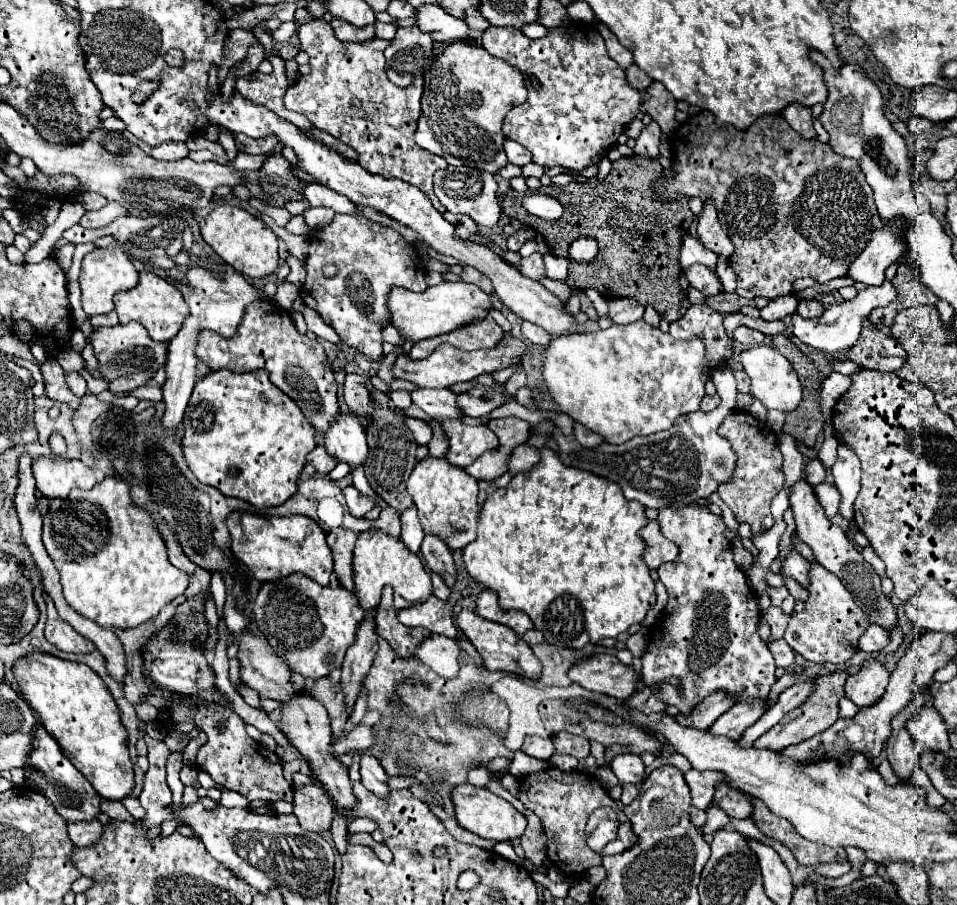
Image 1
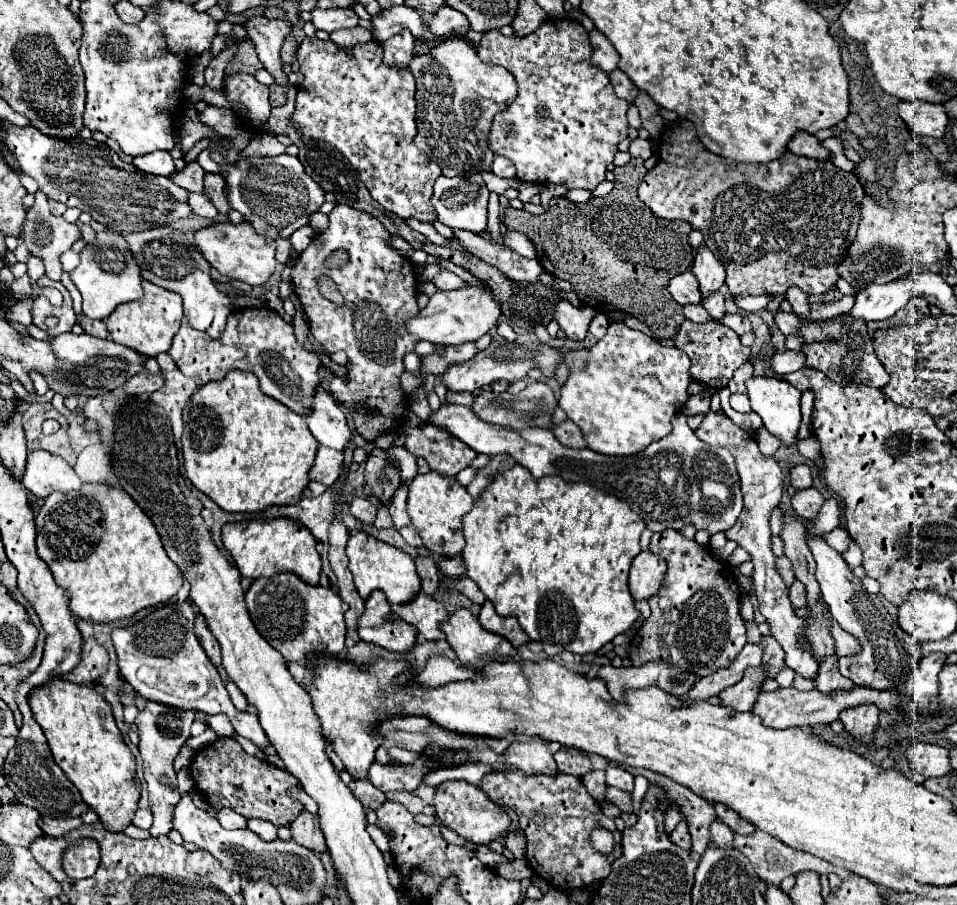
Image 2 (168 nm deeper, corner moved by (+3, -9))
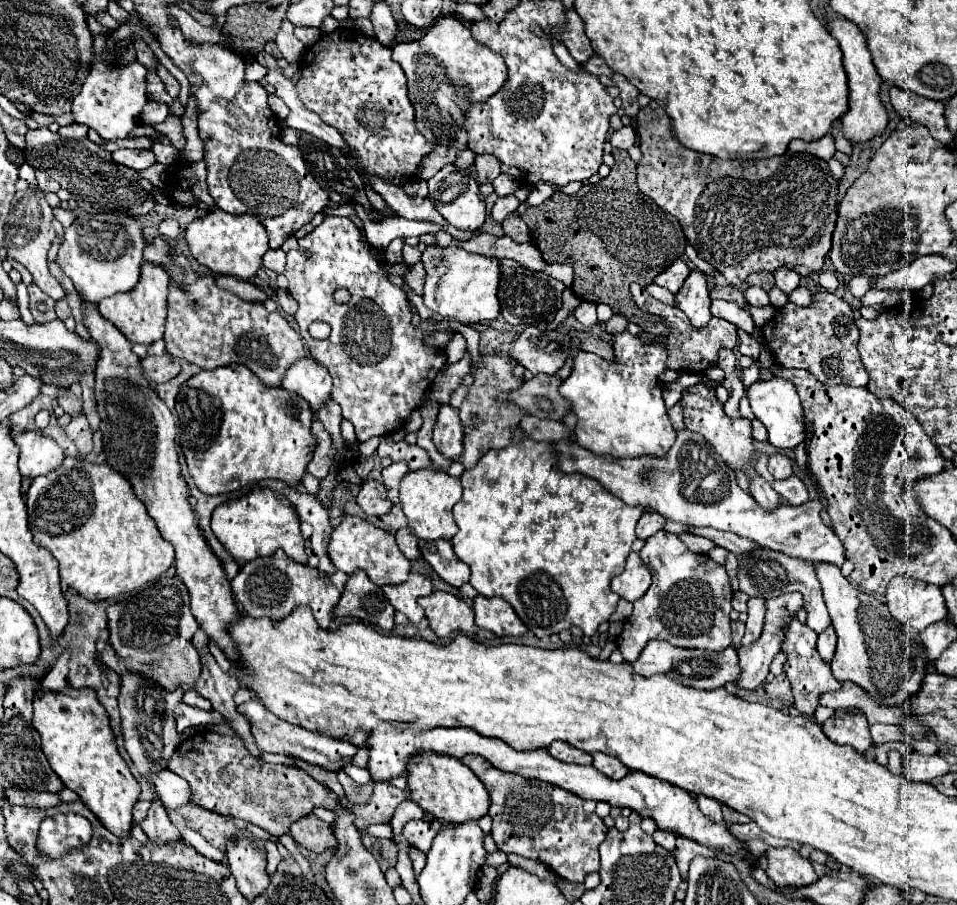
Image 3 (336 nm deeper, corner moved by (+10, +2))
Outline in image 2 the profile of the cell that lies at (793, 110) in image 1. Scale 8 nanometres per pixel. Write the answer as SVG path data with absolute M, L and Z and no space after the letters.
M799 132L799 134L791 140L789 150L791 150L793 154L807 156L807 158L819 158L819 160L829 160L829 158L831 158L831 152L829 152L825 146L821 146L821 142L819 142L815 136L811 136L811 134L807 134L807 132Z

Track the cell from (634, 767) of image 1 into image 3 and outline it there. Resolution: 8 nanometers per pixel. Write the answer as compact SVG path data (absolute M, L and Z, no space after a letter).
M594 753L592 757L594 757L594 763L592 763L592 765L594 765L600 773L604 773L604 775L608 775L608 777L612 777L612 779L622 779L622 777L626 777L628 771L630 771L620 759L610 757L610 755L606 755L606 753Z

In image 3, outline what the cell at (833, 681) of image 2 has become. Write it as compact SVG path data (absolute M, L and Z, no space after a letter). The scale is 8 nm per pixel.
M828 627L828 631L820 633L818 635L818 641L816 641L816 649L820 653L820 657L830 663L832 657L834 657L834 651L836 651L836 633L832 631L832 627Z

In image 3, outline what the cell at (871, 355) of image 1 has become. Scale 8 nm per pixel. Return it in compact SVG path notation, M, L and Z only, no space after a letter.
M816 293L810 307L798 307L786 303L774 315L774 319L762 327L766 347L782 367L798 367L814 373L824 385L848 383L864 387L868 383L868 371L862 365L858 353L858 327L854 323L852 307L834 293Z

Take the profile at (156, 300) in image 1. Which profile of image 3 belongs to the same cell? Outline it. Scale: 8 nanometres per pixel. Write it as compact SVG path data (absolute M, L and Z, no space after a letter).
M144 263L140 271L138 285L128 293L116 293L114 297L106 297L98 303L98 311L104 319L114 323L128 341L152 345L154 341L164 337L164 323L168 313L168 287L170 277L162 267L156 267L152 263Z

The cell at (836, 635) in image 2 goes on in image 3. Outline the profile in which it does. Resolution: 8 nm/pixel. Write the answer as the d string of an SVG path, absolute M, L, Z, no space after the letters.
M758 549L754 553L748 555L740 555L738 557L740 567L738 567L738 579L740 579L740 591L744 591L750 597L764 597L764 599L772 599L780 593L788 593L788 591L800 591L804 597L804 609L808 611L808 619L806 625L812 627L816 633L826 631L826 627L830 627L832 619L826 611L824 599L822 599L822 589L820 583L814 575L812 563L802 561L802 559L794 559L788 557L784 553L772 551L772 549Z

